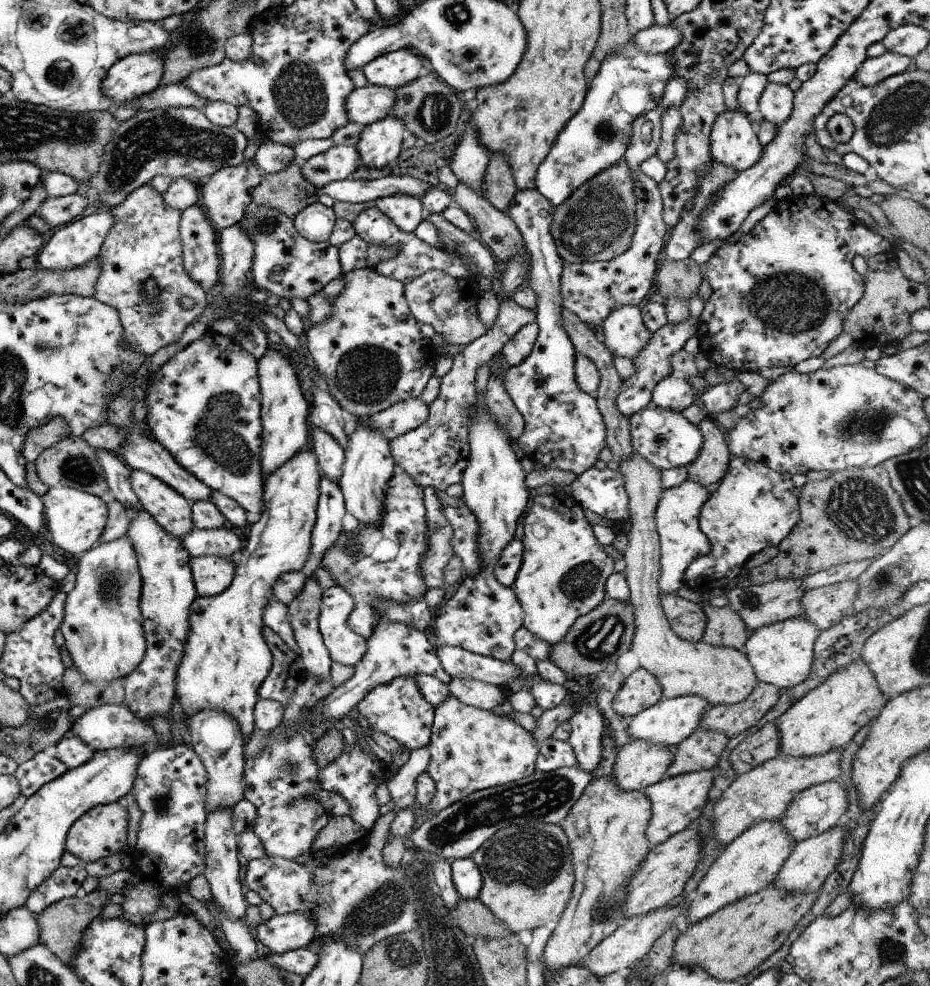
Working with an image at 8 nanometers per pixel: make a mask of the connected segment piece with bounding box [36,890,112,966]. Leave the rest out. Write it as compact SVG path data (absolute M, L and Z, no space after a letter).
M96 890L91 893L82 893L76 897L65 898L51 904L36 916L40 930L40 944L48 947L62 962L71 966L71 960L81 947L83 930L96 918L104 908L110 907L108 902L112 895L109 891Z

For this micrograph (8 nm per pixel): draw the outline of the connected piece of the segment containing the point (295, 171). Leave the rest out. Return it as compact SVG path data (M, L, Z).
M294 162L279 173L264 174L252 196L258 206L276 209L294 218L306 205L318 201L319 192L304 178L299 162Z

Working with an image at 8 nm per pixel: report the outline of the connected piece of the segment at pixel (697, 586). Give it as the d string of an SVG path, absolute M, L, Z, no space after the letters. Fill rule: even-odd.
M736 457L729 461L729 467L721 481L716 485L709 499L702 505L699 512L700 530L708 537L711 551L694 559L688 565L683 582L692 590L706 596L714 588L726 590L726 586L740 576L740 571L747 560L766 546L778 546L783 538L798 524L799 494L807 483L806 474L789 475L772 470L764 463Z

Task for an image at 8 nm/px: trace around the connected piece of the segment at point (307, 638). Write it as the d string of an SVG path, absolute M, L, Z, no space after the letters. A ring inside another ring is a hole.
M308 575L306 578L304 588L302 588L300 594L297 594L287 606L289 621L299 646L298 660L306 677L312 676L320 680L330 681L330 669L333 661L319 631L319 610L324 590L314 575Z

